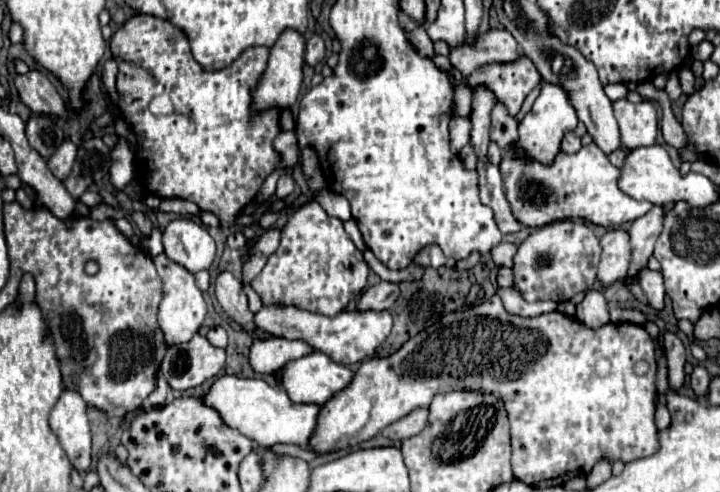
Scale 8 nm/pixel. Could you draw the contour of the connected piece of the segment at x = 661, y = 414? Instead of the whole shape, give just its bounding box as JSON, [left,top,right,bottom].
[656,404,670,430]

